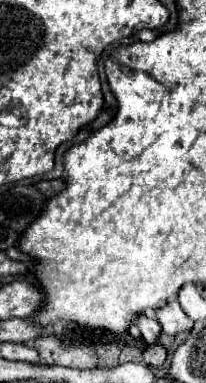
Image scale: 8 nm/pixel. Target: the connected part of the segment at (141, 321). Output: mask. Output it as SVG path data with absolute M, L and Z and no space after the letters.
M140 313L140 315L136 317L136 325L140 327L140 333L142 333L142 337L146 339L148 345L152 345L152 343L158 341L158 335L160 335L160 325L158 325L158 321L154 321L154 319L150 319L148 315Z

